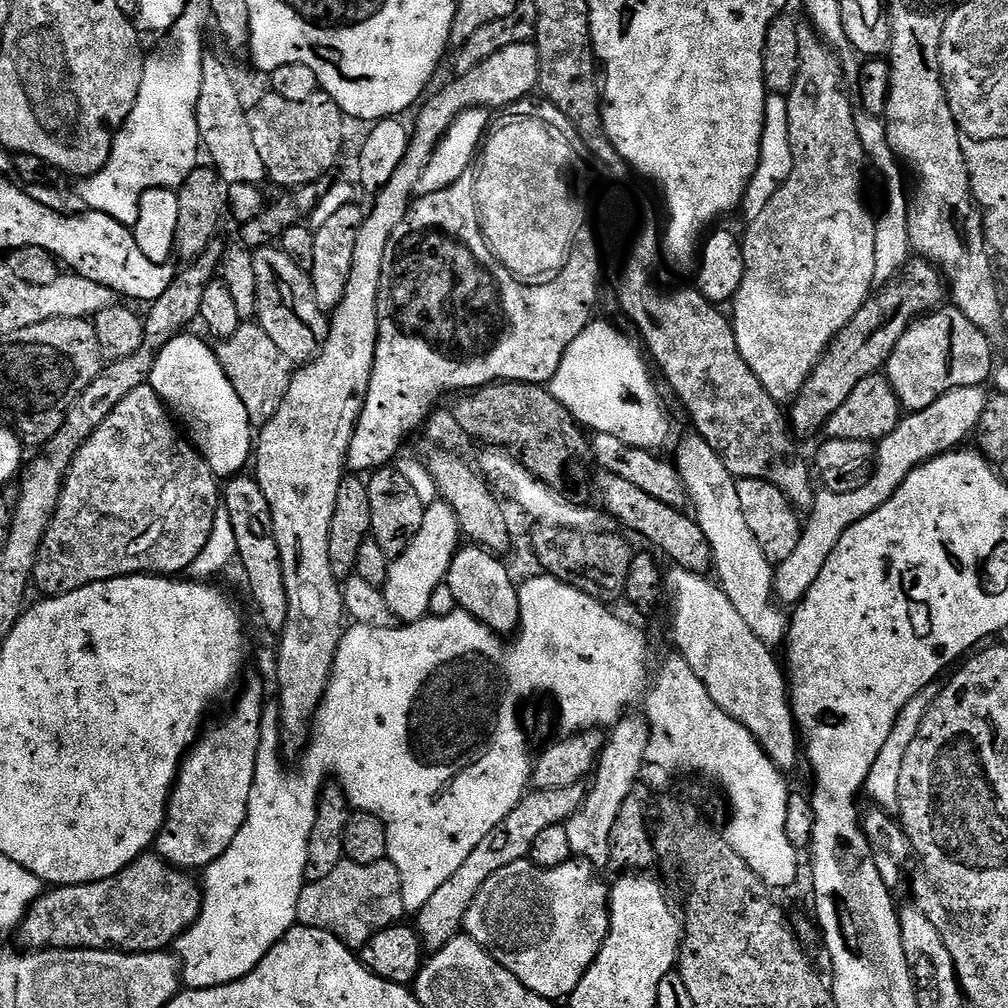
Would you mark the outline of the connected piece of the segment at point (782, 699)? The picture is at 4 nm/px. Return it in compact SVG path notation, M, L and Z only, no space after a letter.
M675 566L669 567L666 572L666 588L672 591L672 636L676 639L675 651L683 656L684 661L698 674L702 686L714 698L714 702L730 718L737 720L758 741L762 750L774 761L777 768L787 770L796 764L796 759L801 759L802 744L798 739L796 720L792 716L790 703L790 685L786 679L785 669L775 660L773 649L767 648L742 622L742 614L734 610L730 598L720 589L719 583L713 582L707 575L690 573Z

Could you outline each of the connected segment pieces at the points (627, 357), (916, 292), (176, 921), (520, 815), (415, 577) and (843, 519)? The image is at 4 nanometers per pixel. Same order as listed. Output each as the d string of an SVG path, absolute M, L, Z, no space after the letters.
M600 318L593 319L582 334L570 342L558 366L558 374L554 374L550 382L550 390L585 429L614 434L614 438L622 438L622 442L635 448L664 450L660 448L672 440L672 420L652 381L653 369L641 345L633 340L614 325Z
M912 258L912 261L901 263L900 271L896 275L883 281L868 297L868 301L854 314L854 318L837 334L828 344L824 356L816 364L816 369L808 375L802 390L797 394L794 403L790 408L790 428L797 437L812 436L816 431L823 429L827 425L830 414L850 398L850 393L854 391L854 386L862 382L862 378L875 376L887 365L890 354L894 346L898 346L898 338L906 334L906 330L912 321L918 316L923 316L932 311L933 308L939 308L946 300L946 284L940 274L940 269L934 264L929 264L927 260Z
M145 854L137 858L134 862L130 862L130 866L126 866L118 874L114 874L105 880L98 882L90 882L89 884L66 884L63 886L52 886L36 899L32 907L28 909L28 913L24 915L24 919L18 925L18 933L25 940L27 947L32 950L43 950L45 948L103 948L113 952L162 952L169 946L175 945L176 937L181 936L186 929L192 927L192 923L198 918L200 913L200 902L202 899L202 888L198 883L197 877L189 874L187 871L181 870L169 864L160 856L155 854Z
M583 783L566 786L566 790L532 790L525 794L518 806L514 806L514 810L510 810L510 814L506 814L506 818L502 818L502 822L498 822L498 826L494 826L494 830L490 830L490 834L486 834L486 838L482 838L478 846L474 846L470 858L466 858L466 862L458 866L458 871L444 885L438 886L438 890L431 895L430 902L426 902L426 906L422 906L422 910L415 913L414 927L420 935L425 953L442 950L442 946L450 943L455 936L461 935L466 910L470 910L470 902L474 902L474 894L478 894L486 878L498 874L502 866L510 866L525 859L534 838L538 838L538 834L542 834L542 830L549 826L567 822L582 806L585 795L586 788Z
M443 502L429 503L424 509L422 526L406 546L402 555L388 565L386 582L382 589L386 606L396 615L397 621L416 624L430 613L430 598L440 584L445 583L452 558L462 544L460 523L454 510Z
M983 387L955 388L938 402L926 406L926 410L918 410L905 415L900 425L890 433L885 440L879 441L874 461L872 477L865 484L851 488L849 492L816 492L816 500L806 516L803 525L798 550L786 558L786 562L778 565L774 572L774 591L779 603L784 606L795 606L803 600L805 594L814 586L818 574L822 574L822 566L826 566L826 558L834 550L838 538L854 526L866 514L878 510L902 486L904 479L920 464L925 464L934 456L942 456L961 447L960 444L968 435L977 431L982 410L986 408L989 393Z

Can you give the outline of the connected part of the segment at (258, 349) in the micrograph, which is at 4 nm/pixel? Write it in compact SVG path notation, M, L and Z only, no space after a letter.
M244 322L234 330L234 334L223 337L215 345L214 351L226 378L230 378L238 398L242 398L253 426L270 422L278 406L282 406L282 398L285 397L294 371L292 362L282 354L282 350L278 350L278 346L274 346L270 334L266 334L259 323Z

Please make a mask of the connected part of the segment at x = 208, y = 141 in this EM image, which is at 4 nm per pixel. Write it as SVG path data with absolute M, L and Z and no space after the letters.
M212 54L205 55L202 62L202 88L196 106L196 121L206 156L212 159L214 167L220 171L225 185L259 184L263 185L266 173L262 157L254 146L254 133L248 121L249 109L240 101L240 92L228 73L228 68Z

